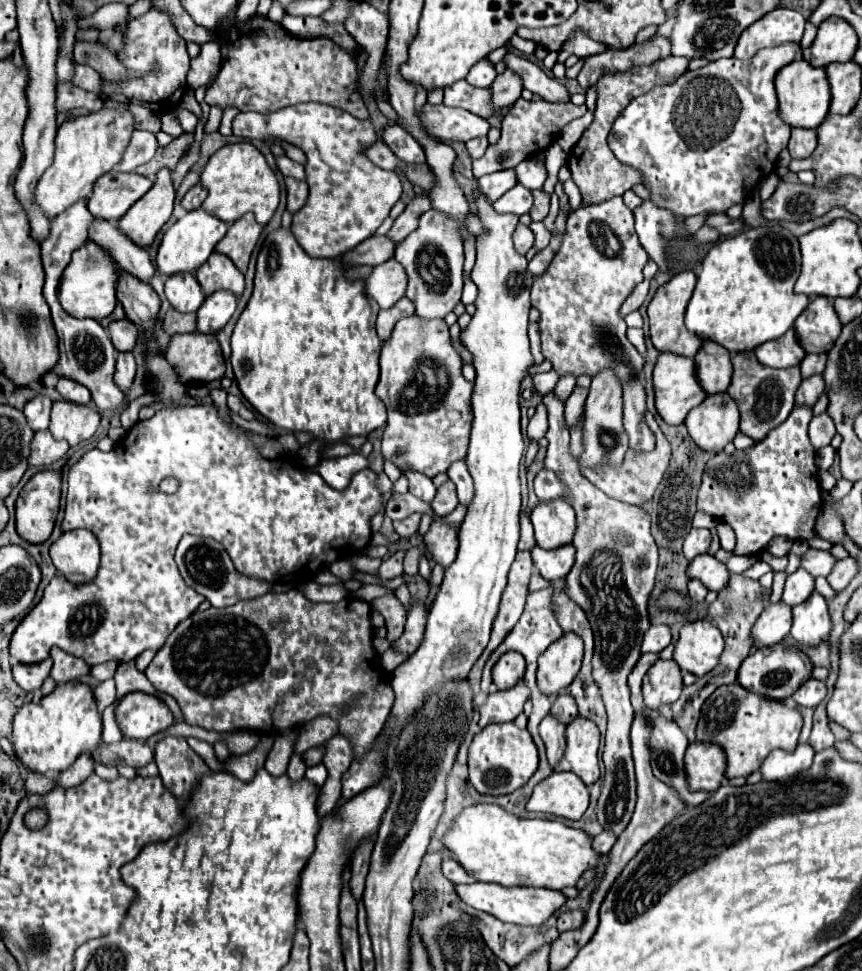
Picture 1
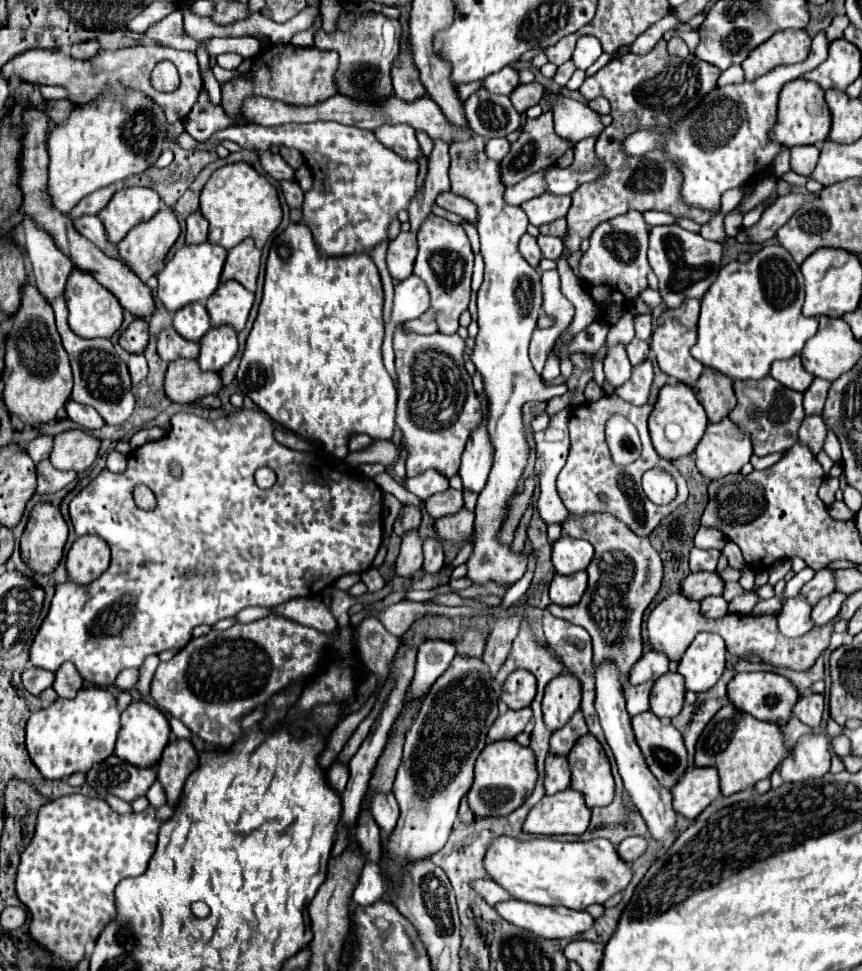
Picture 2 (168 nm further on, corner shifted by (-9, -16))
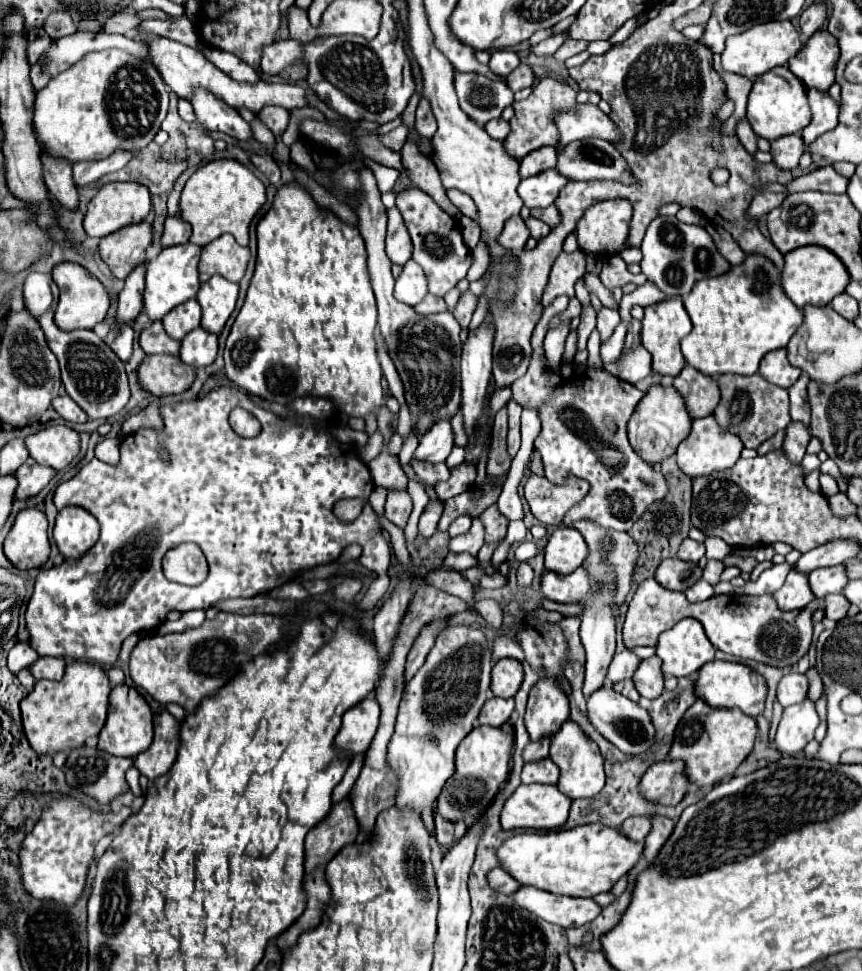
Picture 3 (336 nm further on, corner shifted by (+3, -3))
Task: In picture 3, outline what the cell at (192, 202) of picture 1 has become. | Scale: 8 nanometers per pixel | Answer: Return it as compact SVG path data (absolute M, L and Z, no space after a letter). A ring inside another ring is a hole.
M168 217L164 223L164 235L162 235L162 247L170 247L170 245L180 245L180 243L188 243L190 239L190 225L180 217Z

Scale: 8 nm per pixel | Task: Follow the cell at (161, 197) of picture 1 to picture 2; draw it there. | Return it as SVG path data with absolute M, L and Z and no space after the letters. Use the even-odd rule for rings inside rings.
M160 210L152 220L146 220L144 224L138 224L136 228L132 228L132 232L118 244L118 252L122 262L142 280L146 282L150 276L158 274L158 270L164 266L164 258L168 254L168 250L174 246L174 242L180 236L180 224L174 216L174 212L168 210Z

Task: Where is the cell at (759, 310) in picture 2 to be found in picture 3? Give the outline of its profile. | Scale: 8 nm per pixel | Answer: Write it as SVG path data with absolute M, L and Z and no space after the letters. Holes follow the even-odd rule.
M746 255L744 263L732 265L724 275L702 279L684 297L684 307L694 325L690 335L680 341L684 359L688 365L710 377L718 377L722 373L738 373L738 375L756 373L760 359L768 351L786 347L790 337L802 323L802 311L784 295L780 269L764 255Z

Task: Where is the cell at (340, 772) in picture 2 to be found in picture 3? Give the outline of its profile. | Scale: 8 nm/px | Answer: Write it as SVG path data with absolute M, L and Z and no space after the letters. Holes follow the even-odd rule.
M368 695L358 705L348 709L342 717L342 727L334 739L334 747L344 753L348 761L356 753L366 753L366 749L372 743L372 737L376 735L380 719L380 707L378 701Z

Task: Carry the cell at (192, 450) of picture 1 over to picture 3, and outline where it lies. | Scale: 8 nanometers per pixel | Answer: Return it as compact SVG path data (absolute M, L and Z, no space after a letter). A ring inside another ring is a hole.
M236 387L214 389L198 401L168 403L160 407L164 429L140 429L126 435L120 443L120 463L116 467L92 459L78 475L60 483L54 493L56 509L60 511L70 505L84 507L98 519L102 531L98 543L82 559L64 561L62 565L38 573L26 609L26 629L30 633L32 649L38 655L72 657L102 667L114 665L126 637L160 627L170 611L184 613L192 609L210 609L224 599L270 593L272 589L294 581L300 571L336 561L352 543L358 543L364 549L360 563L378 573L358 604L359 610L373 609L389 588L390 578L386 571L392 551L382 539L378 517L368 503L368 495L374 489L370 471L358 457L354 445L340 443L318 425L320 421L332 425L338 417L334 405L330 415L328 399L302 397L292 401L290 409L296 413L296 419L276 417L272 411L258 407L248 393ZM234 407L250 411L262 423L262 433L252 439L236 435L228 423L228 413ZM162 443L170 451L172 461L168 465L158 457L158 447ZM354 497L364 499L364 509L356 521L344 525L334 517L332 507L340 499ZM182 541L196 543L208 559L210 571L200 585L178 585L162 577L164 553Z

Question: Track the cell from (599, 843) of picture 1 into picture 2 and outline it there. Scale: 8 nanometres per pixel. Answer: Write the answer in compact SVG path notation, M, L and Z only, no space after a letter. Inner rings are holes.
M632 836L632 838L622 840L622 842L618 844L618 854L620 854L620 858L622 858L624 862L634 862L636 858L640 858L640 856L646 852L646 846L648 846L646 838L642 838L642 836Z

